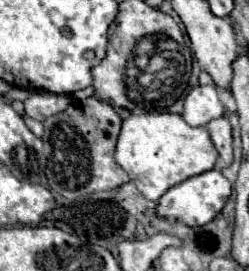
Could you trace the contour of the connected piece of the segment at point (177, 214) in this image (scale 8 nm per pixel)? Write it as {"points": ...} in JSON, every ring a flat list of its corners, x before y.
{"points":[[212,168,208,172,202,172,198,176,192,176,176,186,172,186,160,200,158,200,158,214,164,218,182,220,186,226,204,226,216,218,216,214,224,208,226,200,230,198,232,184,224,178,224,174,218,168]]}

